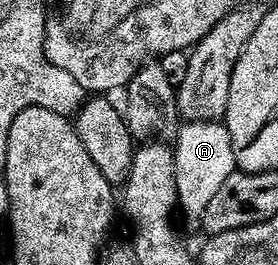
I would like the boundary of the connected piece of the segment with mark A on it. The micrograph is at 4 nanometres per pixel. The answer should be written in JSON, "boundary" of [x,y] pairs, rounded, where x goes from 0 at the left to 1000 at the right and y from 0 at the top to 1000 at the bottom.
{"boundary":[[[665,460],[647,475],[626,517],[633,547],[619,555],[640,781],[662,792],[669,823],[719,834],[741,804],[741,774],[755,774],[755,743],[770,743],[824,653],[849,638],[849,596],[820,483],[795,460]]]}

